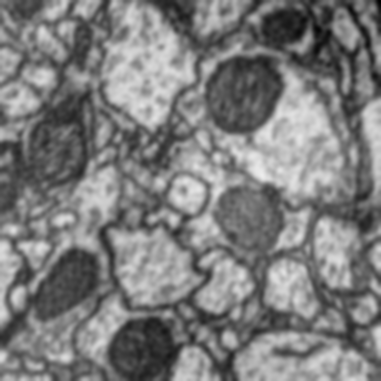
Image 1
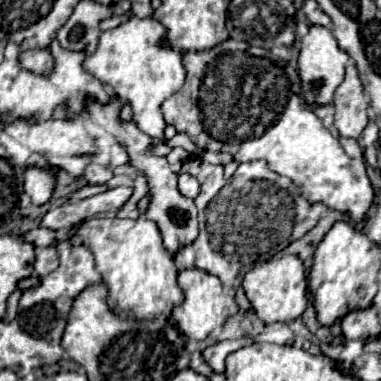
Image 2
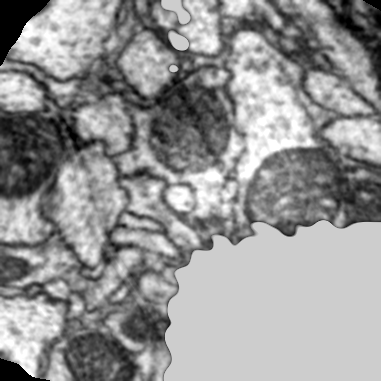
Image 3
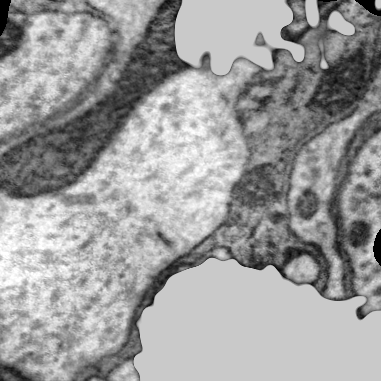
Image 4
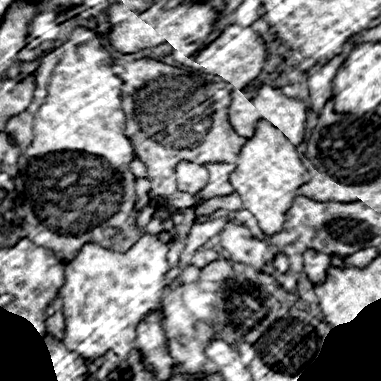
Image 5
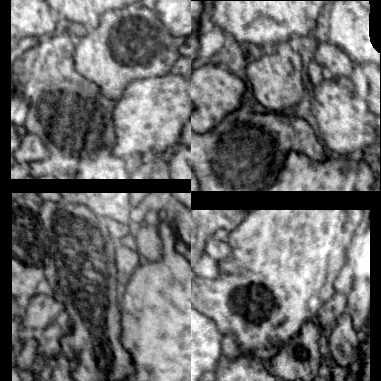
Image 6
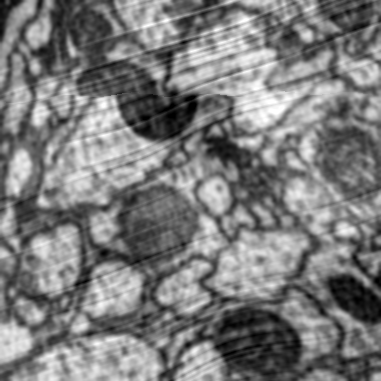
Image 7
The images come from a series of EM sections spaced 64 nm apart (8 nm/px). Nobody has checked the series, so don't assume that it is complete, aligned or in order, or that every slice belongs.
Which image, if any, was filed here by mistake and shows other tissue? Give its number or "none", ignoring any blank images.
4

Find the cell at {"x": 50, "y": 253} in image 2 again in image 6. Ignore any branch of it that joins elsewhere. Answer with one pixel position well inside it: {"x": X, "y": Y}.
{"x": 31, "y": 147}

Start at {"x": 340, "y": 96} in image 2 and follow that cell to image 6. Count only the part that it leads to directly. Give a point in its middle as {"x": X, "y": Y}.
{"x": 358, "y": 302}

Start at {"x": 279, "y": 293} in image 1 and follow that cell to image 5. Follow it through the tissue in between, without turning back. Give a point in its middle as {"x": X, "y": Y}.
{"x": 232, "y": 59}

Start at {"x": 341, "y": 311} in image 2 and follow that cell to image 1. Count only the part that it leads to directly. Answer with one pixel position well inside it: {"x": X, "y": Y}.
{"x": 336, "y": 246}

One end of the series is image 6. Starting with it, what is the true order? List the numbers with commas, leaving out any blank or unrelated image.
6, 1, 7, 5, 3, 2

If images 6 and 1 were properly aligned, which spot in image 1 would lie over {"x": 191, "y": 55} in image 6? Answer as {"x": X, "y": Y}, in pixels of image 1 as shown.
{"x": 210, "y": 328}

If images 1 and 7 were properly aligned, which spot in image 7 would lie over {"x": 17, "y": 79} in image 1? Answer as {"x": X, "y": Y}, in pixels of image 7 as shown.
{"x": 355, "y": 84}

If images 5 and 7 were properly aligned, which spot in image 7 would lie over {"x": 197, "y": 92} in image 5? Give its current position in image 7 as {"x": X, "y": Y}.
{"x": 155, "y": 252}

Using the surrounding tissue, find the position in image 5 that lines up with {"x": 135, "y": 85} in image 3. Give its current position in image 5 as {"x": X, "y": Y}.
{"x": 251, "y": 78}

